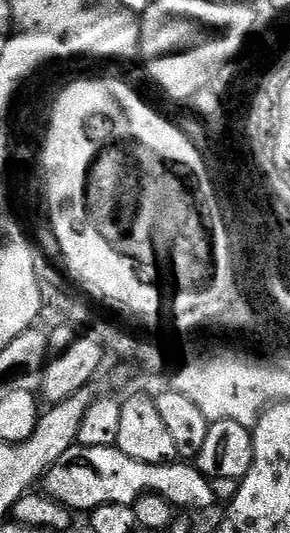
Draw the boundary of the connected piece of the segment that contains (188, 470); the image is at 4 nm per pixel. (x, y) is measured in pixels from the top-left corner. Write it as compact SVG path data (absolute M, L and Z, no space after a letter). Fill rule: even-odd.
M75 444L71 449L48 468L42 478L42 489L49 497L73 511L91 511L102 503L122 503L135 506L139 497L145 493L155 493L166 499L169 506L180 509L208 509L217 504L211 489L211 480L205 477L195 464L169 463L155 465L130 459L115 445L110 447L86 447ZM44 485L44 486L43 486ZM177 505L177 506L176 506Z

